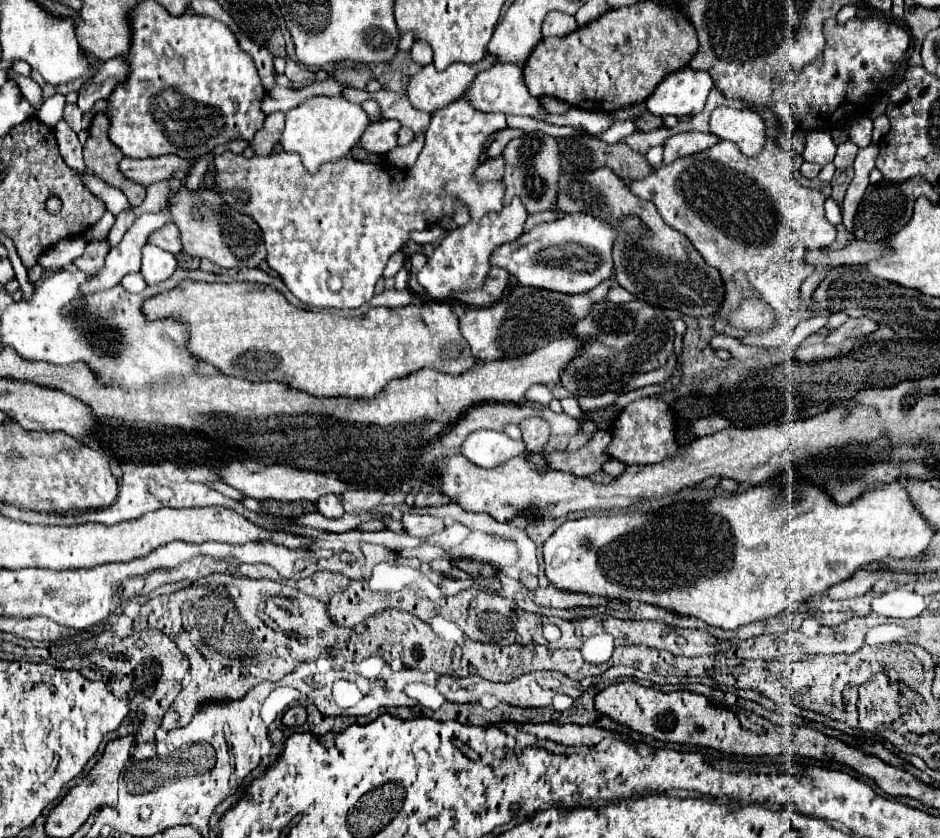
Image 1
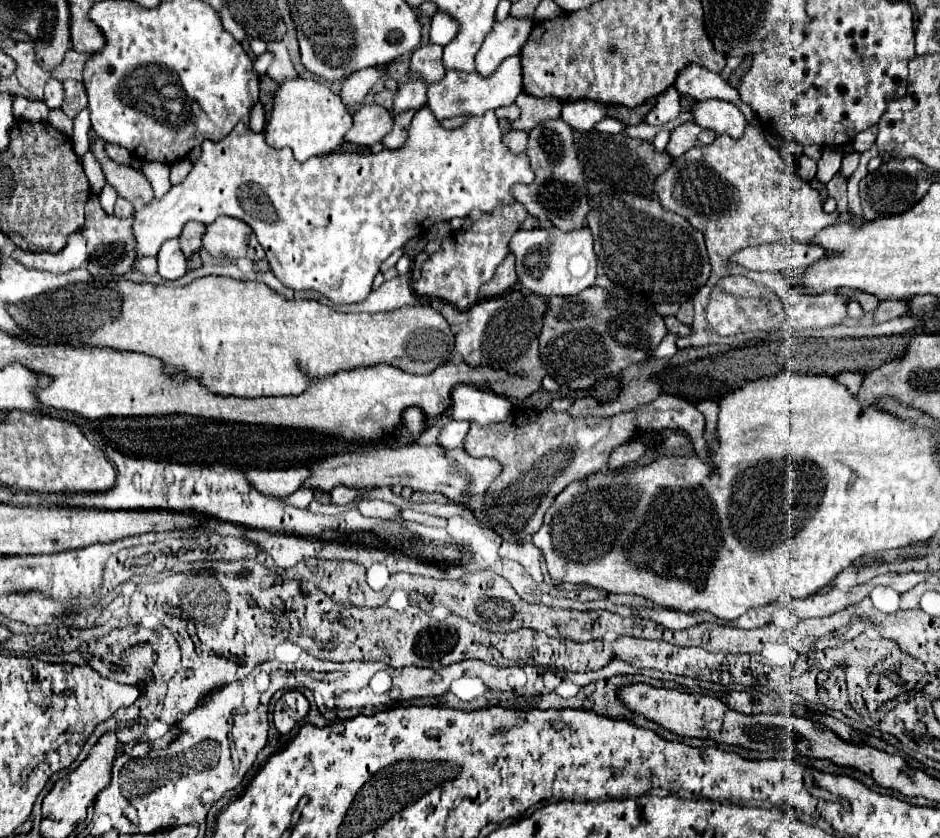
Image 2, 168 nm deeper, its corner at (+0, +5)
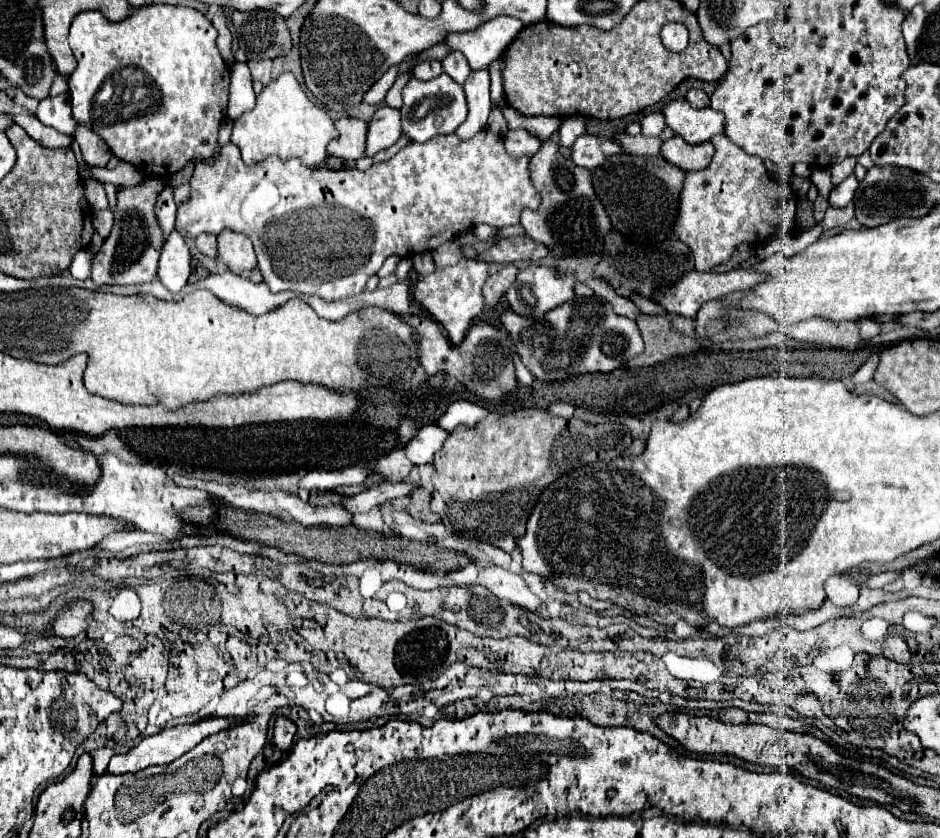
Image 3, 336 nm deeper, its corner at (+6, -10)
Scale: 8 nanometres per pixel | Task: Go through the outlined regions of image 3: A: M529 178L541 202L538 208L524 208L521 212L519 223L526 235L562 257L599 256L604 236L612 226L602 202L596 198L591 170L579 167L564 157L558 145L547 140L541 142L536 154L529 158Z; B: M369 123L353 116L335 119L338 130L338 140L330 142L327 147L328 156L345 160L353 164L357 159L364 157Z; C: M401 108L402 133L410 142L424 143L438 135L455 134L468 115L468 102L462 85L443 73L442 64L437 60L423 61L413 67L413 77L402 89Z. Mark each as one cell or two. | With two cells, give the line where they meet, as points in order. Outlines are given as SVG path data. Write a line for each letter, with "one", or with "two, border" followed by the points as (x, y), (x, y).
A: one
B: one
C: two, border (442, 73), (427, 80), (413, 77)

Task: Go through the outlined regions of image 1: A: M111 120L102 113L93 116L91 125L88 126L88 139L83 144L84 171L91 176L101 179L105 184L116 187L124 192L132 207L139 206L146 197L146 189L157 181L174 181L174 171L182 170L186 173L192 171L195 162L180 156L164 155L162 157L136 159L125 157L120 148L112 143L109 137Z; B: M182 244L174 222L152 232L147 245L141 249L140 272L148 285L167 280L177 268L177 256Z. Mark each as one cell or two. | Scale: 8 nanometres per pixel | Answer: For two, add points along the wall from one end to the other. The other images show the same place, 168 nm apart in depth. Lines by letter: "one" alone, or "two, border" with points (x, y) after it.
A: two, border (125, 157), (118, 164), (119, 170), (128, 179), (144, 187)
B: two, border (147, 244), (156, 244), (168, 250), (176, 257)

